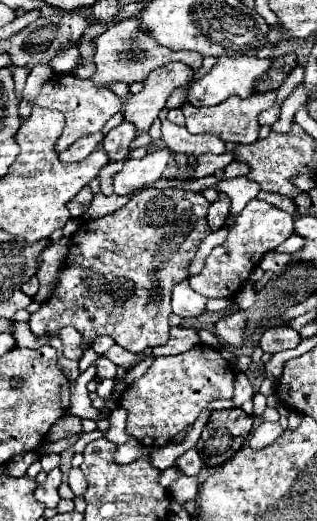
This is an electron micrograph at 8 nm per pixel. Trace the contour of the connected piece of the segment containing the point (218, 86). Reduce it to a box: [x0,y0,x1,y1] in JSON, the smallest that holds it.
[187,55,273,107]

